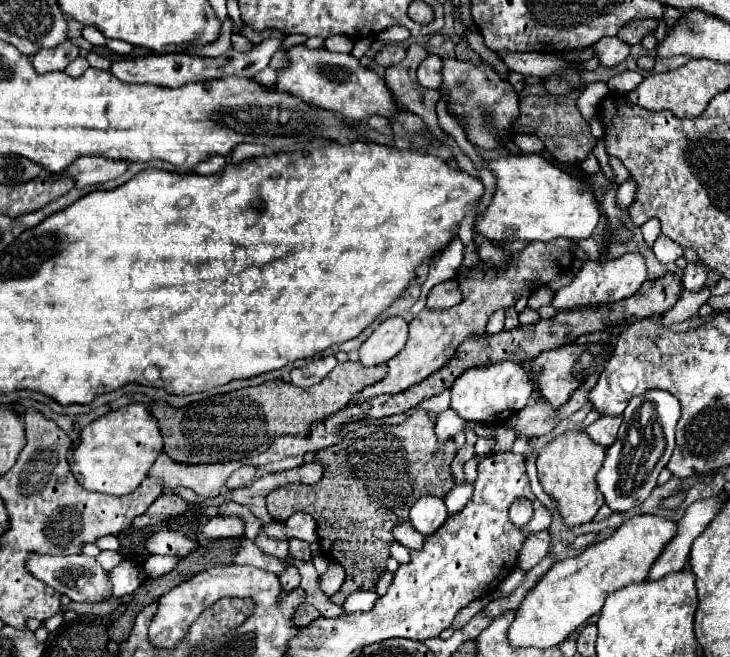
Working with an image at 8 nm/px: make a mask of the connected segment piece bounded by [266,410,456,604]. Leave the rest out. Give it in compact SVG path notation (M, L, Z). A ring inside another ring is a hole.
M414 410L402 424L364 424L348 432L340 444L306 454L306 462L324 464L324 476L316 484L286 484L276 488L266 496L266 506L278 522L288 520L294 512L306 512L316 520L322 552L328 560L338 560L346 570L348 580L332 596L334 604L342 604L354 590L374 590L378 574L386 570L386 542L394 540L390 530L396 522L408 520L410 506L426 494L440 498L454 486L450 470L454 456L456 442L448 440L440 444L430 414Z

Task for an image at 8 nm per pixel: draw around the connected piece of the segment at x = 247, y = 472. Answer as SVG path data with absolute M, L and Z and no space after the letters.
M244 466L244 468L236 470L236 472L228 478L226 488L232 490L232 488L238 488L238 486L248 486L248 484L256 478L256 470L258 470L256 466Z

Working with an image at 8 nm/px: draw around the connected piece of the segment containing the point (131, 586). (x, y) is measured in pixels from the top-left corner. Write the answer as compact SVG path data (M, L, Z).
M126 558L108 572L108 582L112 584L112 596L118 596L118 598L132 594L138 588L140 580L142 576L138 566Z

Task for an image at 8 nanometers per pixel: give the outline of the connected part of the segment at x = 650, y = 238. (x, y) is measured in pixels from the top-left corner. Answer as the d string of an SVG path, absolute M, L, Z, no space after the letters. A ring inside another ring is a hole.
M650 218L646 224L642 224L642 234L644 234L646 244L652 246L654 240L658 238L658 234L660 234L660 220L658 218Z

